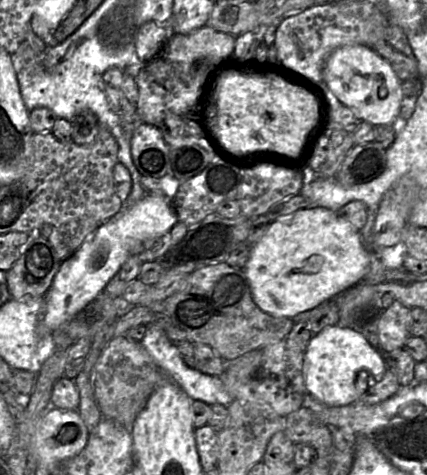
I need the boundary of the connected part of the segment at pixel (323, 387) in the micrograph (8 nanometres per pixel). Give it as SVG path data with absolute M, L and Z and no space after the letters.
M326 327L311 337L304 354L303 373L307 392L332 407L356 403L383 377L387 368L384 355L369 344L359 329L353 327Z

